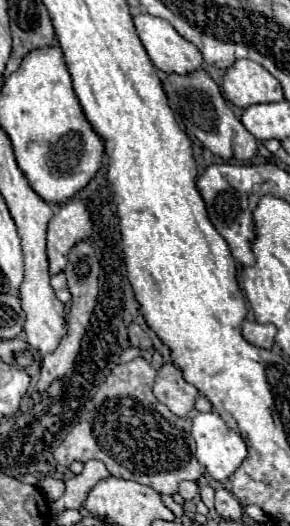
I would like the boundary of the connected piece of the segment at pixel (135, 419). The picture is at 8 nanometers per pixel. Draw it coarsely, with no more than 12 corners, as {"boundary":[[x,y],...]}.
{"boundary":[[116,365],[54,459],[178,493],[202,467],[190,421]]}

